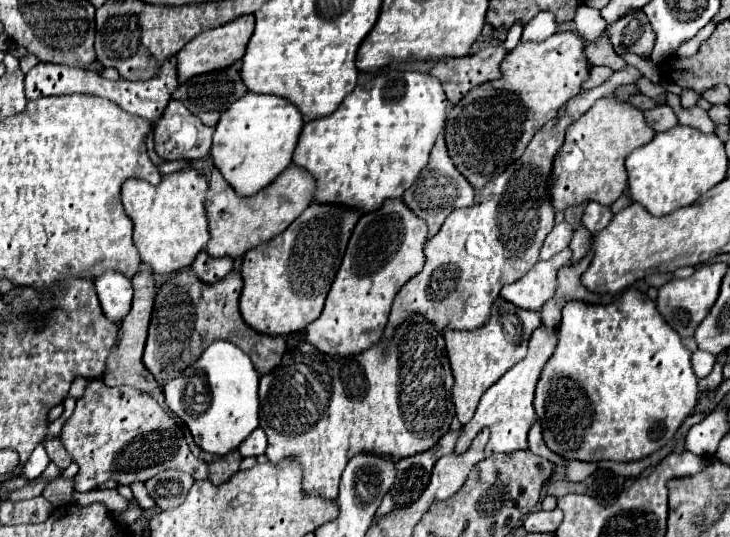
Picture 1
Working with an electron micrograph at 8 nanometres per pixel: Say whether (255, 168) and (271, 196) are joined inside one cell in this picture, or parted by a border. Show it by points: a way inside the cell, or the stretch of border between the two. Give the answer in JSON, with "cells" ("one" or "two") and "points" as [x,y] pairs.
{"cells":"two","points":[[214,167],[219,169],[219,172],[225,177],[227,184],[230,184],[240,197],[251,197],[269,186],[269,184],[272,184],[292,163]]}

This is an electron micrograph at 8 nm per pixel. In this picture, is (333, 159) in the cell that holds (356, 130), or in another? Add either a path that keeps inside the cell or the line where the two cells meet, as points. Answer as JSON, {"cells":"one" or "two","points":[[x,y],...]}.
{"cells":"one","points":[[347,146]]}

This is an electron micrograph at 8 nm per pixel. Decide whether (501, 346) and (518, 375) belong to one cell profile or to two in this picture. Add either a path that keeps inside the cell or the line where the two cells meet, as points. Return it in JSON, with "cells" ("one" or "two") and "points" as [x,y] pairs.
{"cells":"two","points":[[483,394],[486,392],[486,389],[489,389],[495,382],[498,382],[518,361],[525,358],[528,352],[529,340],[537,328]]}

